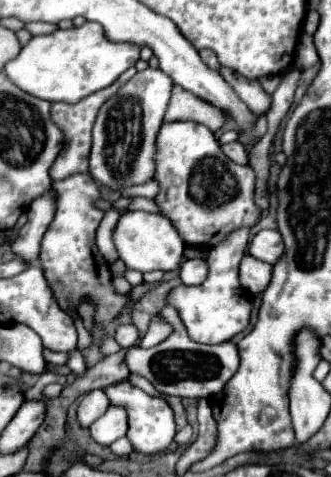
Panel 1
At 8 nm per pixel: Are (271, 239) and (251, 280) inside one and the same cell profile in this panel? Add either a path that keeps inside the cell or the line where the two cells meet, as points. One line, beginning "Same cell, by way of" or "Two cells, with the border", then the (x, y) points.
Two cells, with the border (247, 253), (255, 257), (255, 259), (260, 259), (261, 261), (266, 261), (267, 263), (270, 263), (272, 266)

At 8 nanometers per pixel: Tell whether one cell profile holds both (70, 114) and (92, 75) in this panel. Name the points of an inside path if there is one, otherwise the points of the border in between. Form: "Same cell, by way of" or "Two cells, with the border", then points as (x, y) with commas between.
Two cells, with the border (52, 104), (56, 102), (78, 103), (81, 99), (111, 86), (111, 83), (114, 83), (119, 78), (119, 75), (122, 75), (127, 69), (136, 66)

